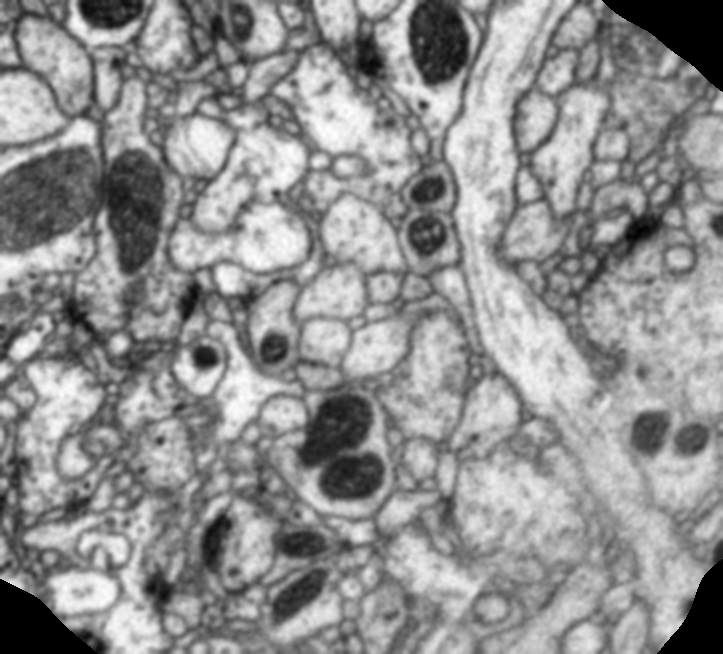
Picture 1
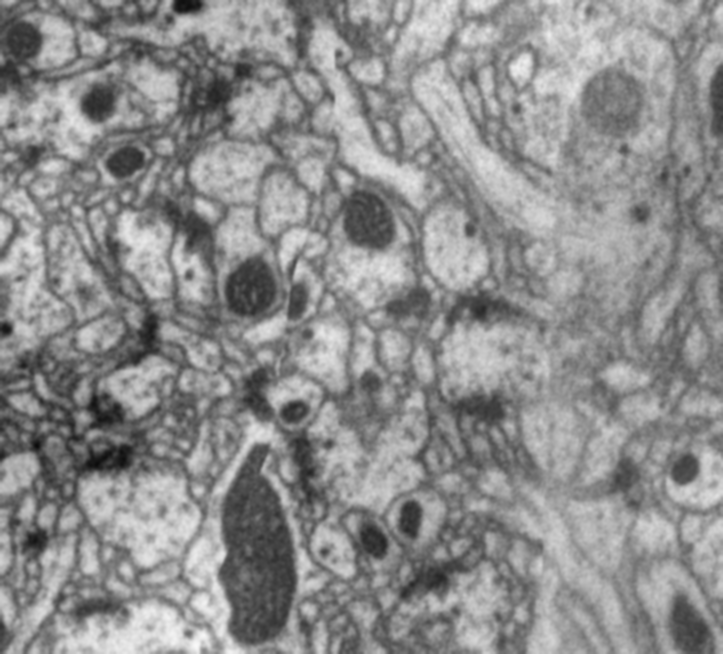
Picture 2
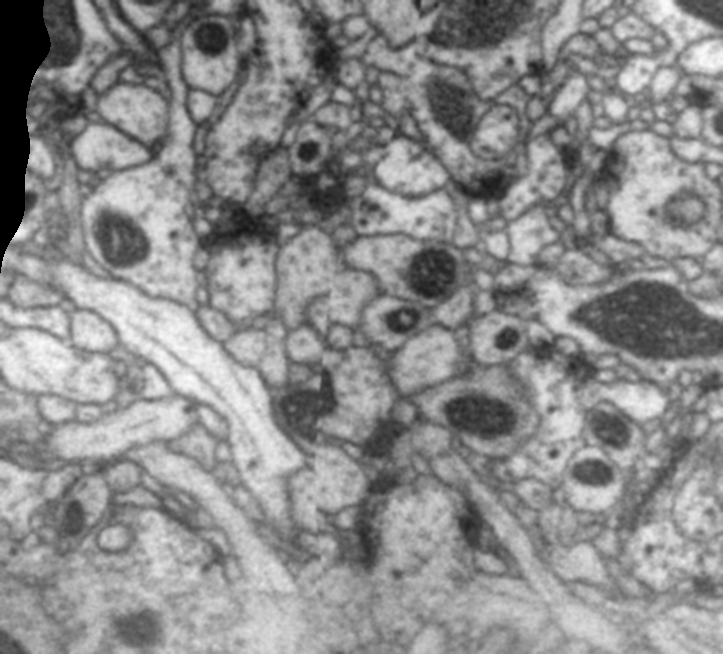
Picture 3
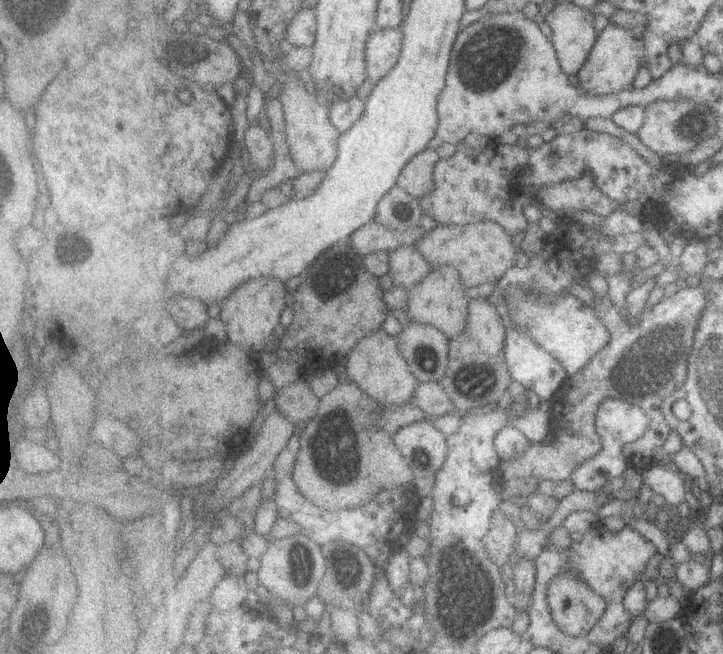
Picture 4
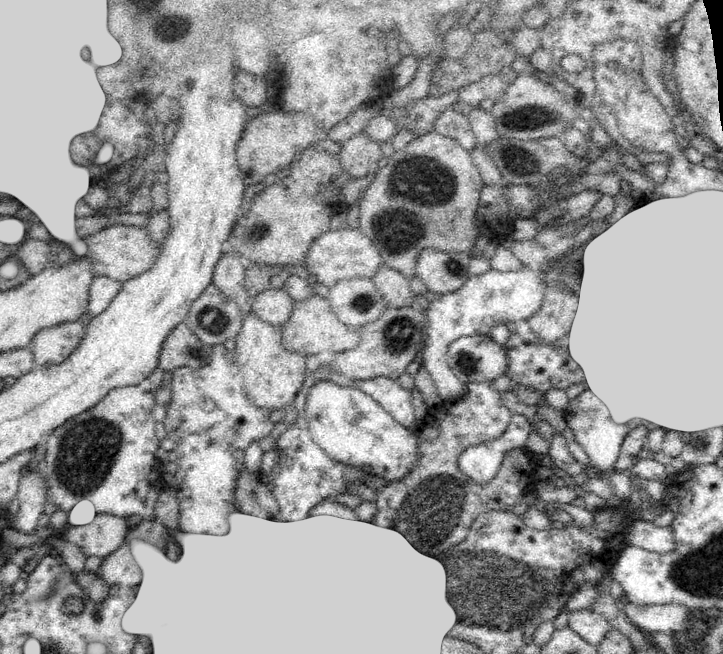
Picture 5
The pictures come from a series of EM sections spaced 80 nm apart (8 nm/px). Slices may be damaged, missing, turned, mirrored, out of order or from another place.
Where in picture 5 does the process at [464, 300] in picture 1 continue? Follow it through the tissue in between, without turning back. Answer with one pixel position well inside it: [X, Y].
[229, 276]

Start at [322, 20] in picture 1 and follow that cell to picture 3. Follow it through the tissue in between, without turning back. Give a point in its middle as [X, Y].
[139, 110]

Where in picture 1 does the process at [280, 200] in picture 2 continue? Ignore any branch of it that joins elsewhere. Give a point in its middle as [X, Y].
[338, 292]

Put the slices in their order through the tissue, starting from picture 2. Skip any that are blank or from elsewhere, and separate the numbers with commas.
2, 3, 4, 5, 1

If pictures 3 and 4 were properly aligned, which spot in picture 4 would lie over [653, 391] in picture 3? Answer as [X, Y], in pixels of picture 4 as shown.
[388, 610]

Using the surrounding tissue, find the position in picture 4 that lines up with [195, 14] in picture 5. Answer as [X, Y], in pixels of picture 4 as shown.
[106, 289]

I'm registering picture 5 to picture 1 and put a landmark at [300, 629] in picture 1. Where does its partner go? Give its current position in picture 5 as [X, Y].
[565, 93]

